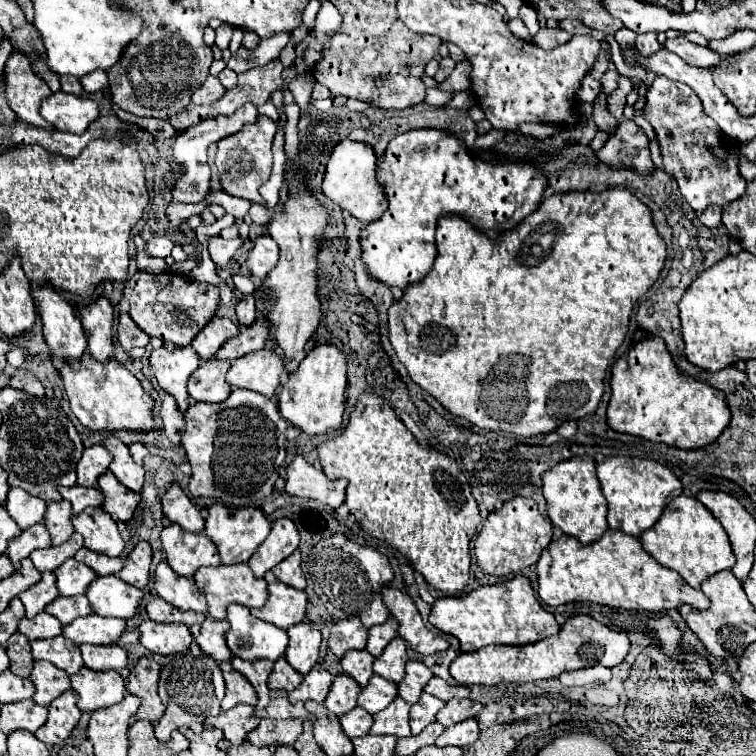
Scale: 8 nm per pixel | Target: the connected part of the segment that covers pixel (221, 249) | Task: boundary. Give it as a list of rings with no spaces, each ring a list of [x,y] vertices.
[[[208,236],[208,252],[210,252],[210,258],[216,264],[216,268],[226,266],[240,246],[242,246],[242,238],[224,240],[222,236]]]

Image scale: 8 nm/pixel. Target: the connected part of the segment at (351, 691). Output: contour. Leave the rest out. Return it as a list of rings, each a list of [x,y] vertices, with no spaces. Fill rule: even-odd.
[[[338,674],[332,682],[332,688],[330,688],[324,704],[330,712],[334,712],[336,716],[342,716],[356,706],[358,694],[360,694],[360,684],[352,676]]]

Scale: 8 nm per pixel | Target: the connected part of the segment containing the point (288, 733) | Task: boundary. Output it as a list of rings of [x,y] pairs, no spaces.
[[[262,718],[258,728],[254,728],[248,740],[254,746],[276,746],[276,744],[294,744],[294,740],[302,734],[302,720],[288,718],[288,720],[270,720]]]

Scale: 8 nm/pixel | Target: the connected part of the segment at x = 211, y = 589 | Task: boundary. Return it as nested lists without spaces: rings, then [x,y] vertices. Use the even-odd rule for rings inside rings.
[[[232,564],[232,566],[206,566],[206,568],[200,568],[196,574],[194,574],[194,582],[198,586],[198,590],[206,596],[206,602],[208,602],[208,616],[212,620],[224,620],[226,618],[226,608],[228,604],[232,602],[238,602],[242,606],[248,606],[248,608],[262,608],[262,604],[266,602],[266,580],[264,578],[254,578],[252,570],[248,564]]]

